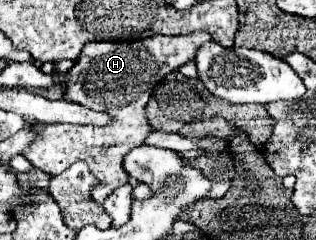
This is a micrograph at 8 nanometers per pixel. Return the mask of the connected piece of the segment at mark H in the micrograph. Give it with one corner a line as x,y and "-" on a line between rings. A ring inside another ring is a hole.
192,32
186,36
152,36
142,40
122,40
122,42
88,42
82,50
76,66
68,72
66,100
74,100
82,106
102,110
114,118
110,126
74,126
74,124
36,124
38,142
26,150
26,158
42,172
56,176
62,174
72,162
84,160
90,172
98,178
98,194
94,200
102,202
110,190
128,182
122,160
124,156
144,144
150,126
144,116
148,98
158,82
162,82
172,70
178,70
190,62
198,48
208,42
206,32

